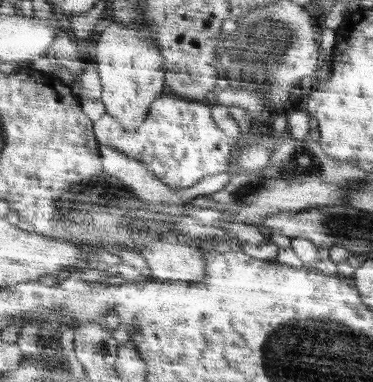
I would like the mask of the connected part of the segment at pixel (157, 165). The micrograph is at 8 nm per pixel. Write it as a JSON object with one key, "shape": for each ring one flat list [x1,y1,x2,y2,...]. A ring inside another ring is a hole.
{"shape":[[164,94,155,101,149,118,139,131,125,131,120,124,107,111,95,124,100,142,143,162,151,172,175,189,194,187,207,177,231,170,231,144,235,139,219,127,213,117,213,105,206,100,196,101,179,95]]}

